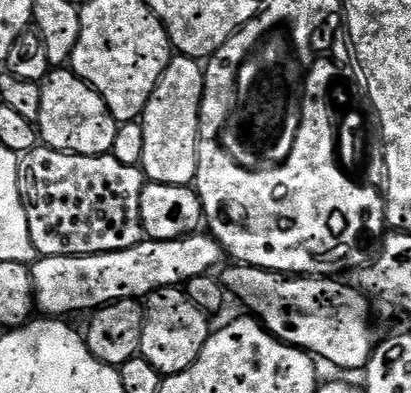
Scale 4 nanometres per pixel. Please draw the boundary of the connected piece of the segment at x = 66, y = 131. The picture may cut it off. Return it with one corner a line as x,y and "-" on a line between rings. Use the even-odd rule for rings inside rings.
51,69
42,80
38,133
41,142
57,151
73,155
108,155
113,152
118,122
112,117
104,97
70,69

